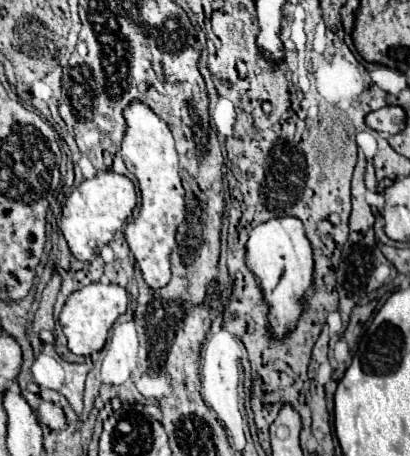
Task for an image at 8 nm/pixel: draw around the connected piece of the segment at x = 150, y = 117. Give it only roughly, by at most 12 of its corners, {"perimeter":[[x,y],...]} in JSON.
{"perimeter":[[132,100],[122,156],[140,186],[126,226],[150,288],[170,280],[184,220],[168,124]]}

